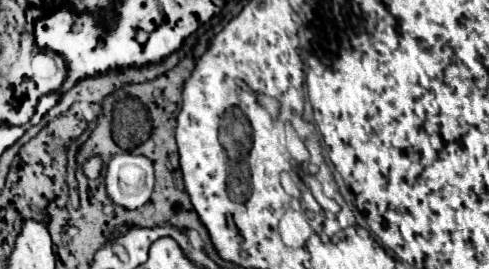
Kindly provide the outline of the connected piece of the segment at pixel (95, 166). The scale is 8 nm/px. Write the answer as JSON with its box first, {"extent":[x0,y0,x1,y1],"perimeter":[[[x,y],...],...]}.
{"extent":[82,154,102,178],"perimeter":[[[94,154],[94,156],[90,156],[86,162],[84,162],[84,166],[82,166],[82,172],[88,176],[88,178],[98,178],[100,176],[100,172],[102,172],[102,158],[98,156],[98,154]]]}

